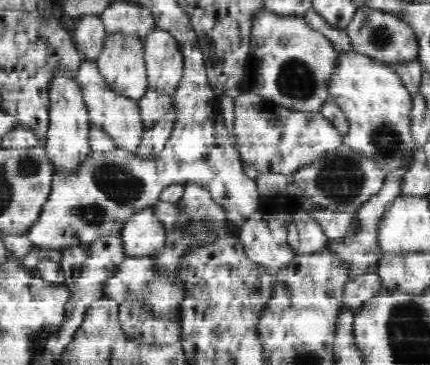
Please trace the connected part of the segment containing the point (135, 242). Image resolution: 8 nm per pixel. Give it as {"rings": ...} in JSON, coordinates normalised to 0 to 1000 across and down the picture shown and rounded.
{"rings":[[[358,562],[314,578],[284,627],[288,685],[298,701],[363,701],[391,677],[393,638],[384,614],[363,592]]]}

